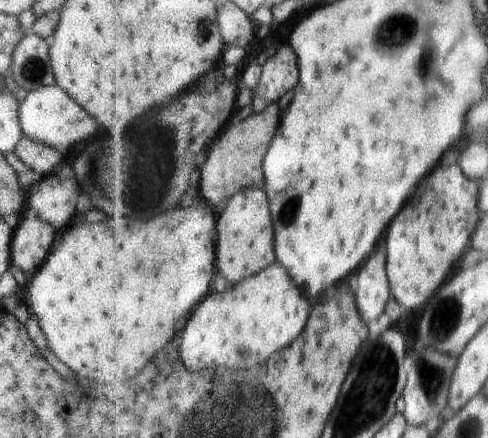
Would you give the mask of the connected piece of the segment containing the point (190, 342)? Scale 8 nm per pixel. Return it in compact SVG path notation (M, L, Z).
M277 261L261 274L233 286L223 296L215 292L213 298L205 300L183 330L181 356L193 370L215 366L250 369L293 344L305 332L315 307L316 303L301 292L287 268Z

